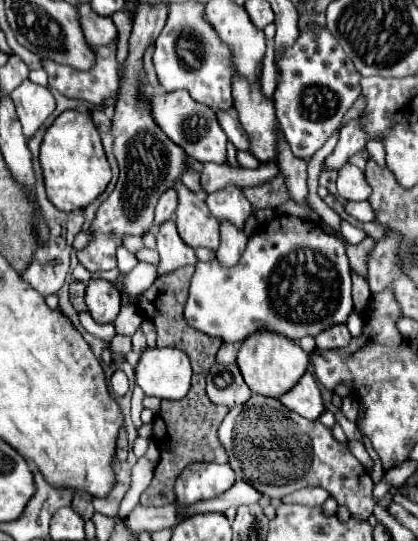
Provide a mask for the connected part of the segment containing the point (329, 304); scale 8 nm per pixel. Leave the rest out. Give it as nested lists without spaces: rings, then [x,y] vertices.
[[[282,215],[279,223],[274,221],[268,230],[258,227],[234,267],[222,267],[218,259],[196,263],[190,295],[184,307],[184,319],[190,327],[206,335],[220,337],[224,343],[238,343],[258,329],[272,329],[296,341],[304,335],[318,335],[336,323],[346,323],[354,307],[350,287],[350,265],[340,239],[328,235],[318,223]]]

